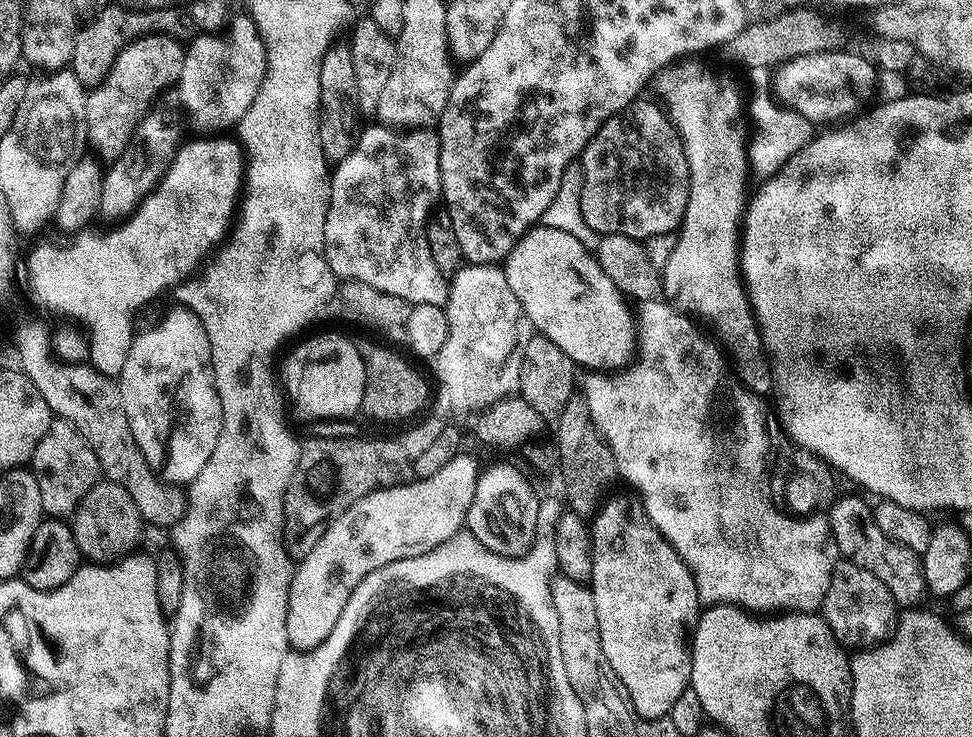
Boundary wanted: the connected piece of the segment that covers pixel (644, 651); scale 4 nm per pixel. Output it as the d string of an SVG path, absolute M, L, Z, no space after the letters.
M605 499L600 506L600 511L590 520L590 531L592 533L592 578L590 587L592 597L594 598L594 610L598 610L598 634L602 638L602 654L606 654L606 662L610 662L610 670L614 670L617 680L620 681L620 687L624 689L625 696L643 720L662 720L665 719L674 706L674 701L679 698L683 692L689 691L692 683L692 650L690 647L690 630L695 628L696 620L702 611L702 605L698 598L698 590L694 586L694 578L690 570L680 555L666 542L657 528L652 527L647 519L639 515L631 516L628 513L628 504L624 500Z

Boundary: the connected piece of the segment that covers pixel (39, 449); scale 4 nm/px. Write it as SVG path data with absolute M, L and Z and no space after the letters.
M53 418L46 434L42 434L42 442L38 442L30 461L30 470L36 475L38 491L42 494L44 514L48 518L73 516L82 498L86 498L88 491L102 480L98 458L94 458L94 450L90 450L82 434L78 434L78 430L70 426L70 422L59 418Z

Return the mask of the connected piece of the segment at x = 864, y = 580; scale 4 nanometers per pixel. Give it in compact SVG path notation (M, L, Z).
M841 559L834 566L830 586L824 595L822 615L841 644L852 650L863 650L883 644L892 635L898 619L898 605L890 590L886 590L870 570L862 570L862 566Z

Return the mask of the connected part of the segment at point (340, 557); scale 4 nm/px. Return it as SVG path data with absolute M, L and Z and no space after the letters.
M461 454L446 462L438 474L430 474L430 478L413 478L408 484L393 488L377 487L337 516L292 573L285 620L289 649L309 652L321 644L326 634L334 630L342 606L346 606L366 574L374 574L374 570L390 562L426 554L461 531L474 498L477 475L475 462Z

